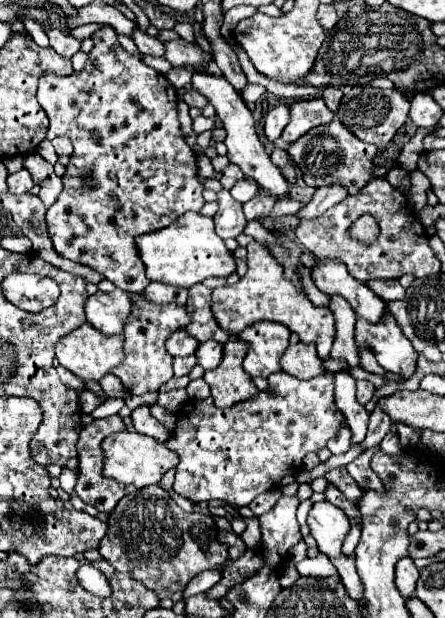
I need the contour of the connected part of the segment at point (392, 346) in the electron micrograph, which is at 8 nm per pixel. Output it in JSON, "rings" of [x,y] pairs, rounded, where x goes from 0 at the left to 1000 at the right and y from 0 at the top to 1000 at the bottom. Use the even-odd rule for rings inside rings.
{"rings":[[[870,502],[852,521],[829,521],[802,511],[798,560],[834,563],[852,592],[870,602],[924,612],[937,592],[937,573],[924,553],[906,544],[892,518]]]}

